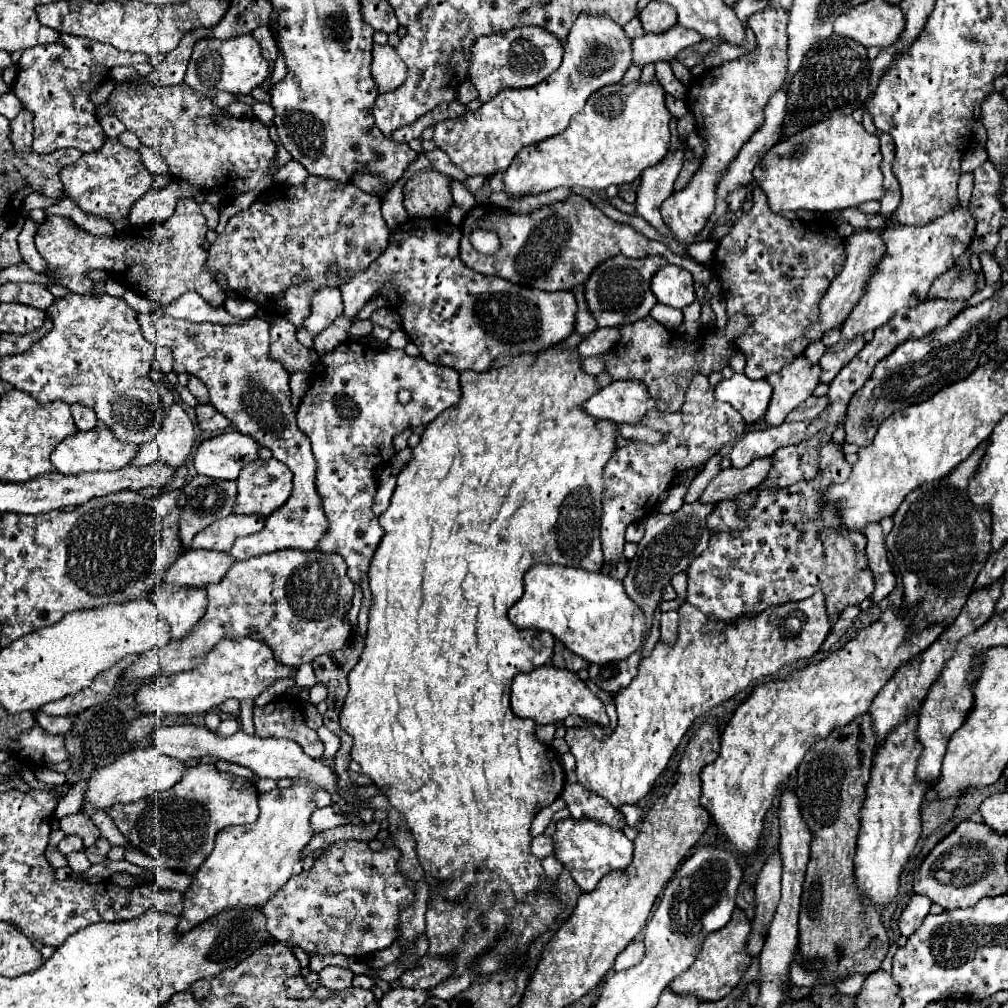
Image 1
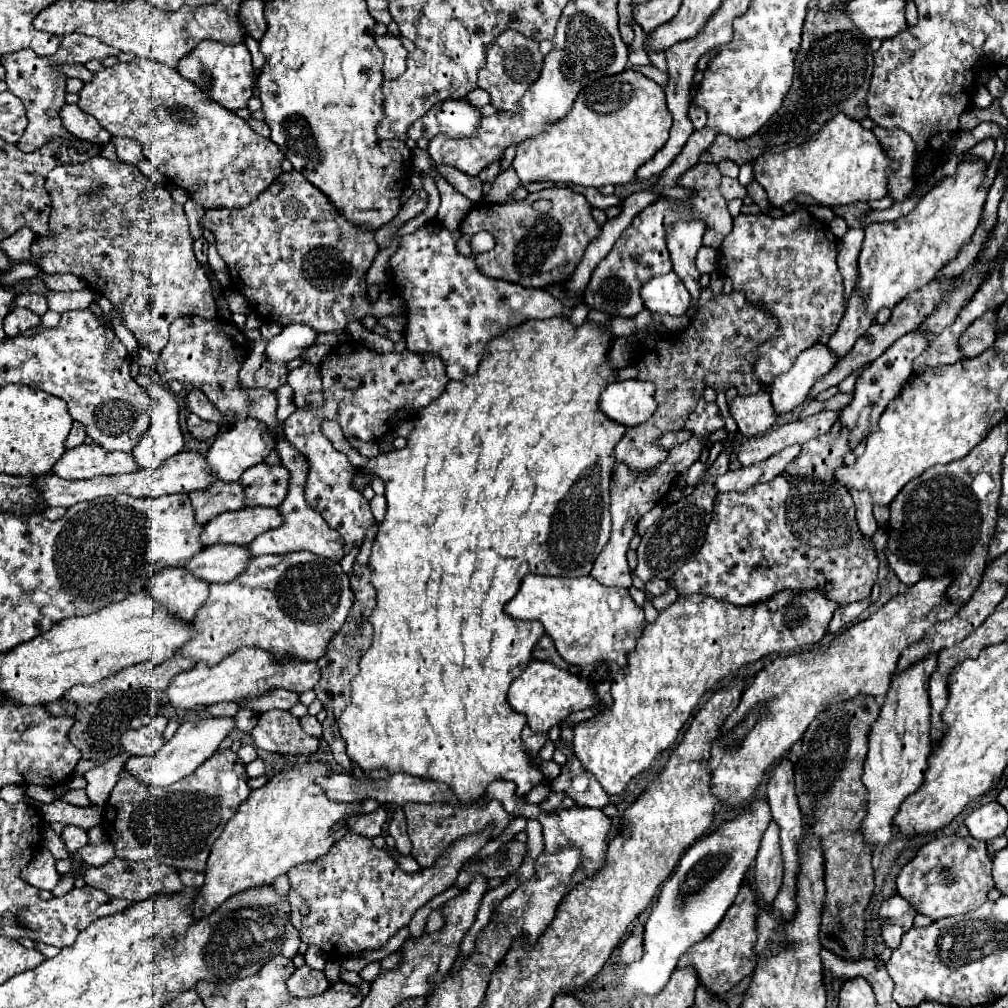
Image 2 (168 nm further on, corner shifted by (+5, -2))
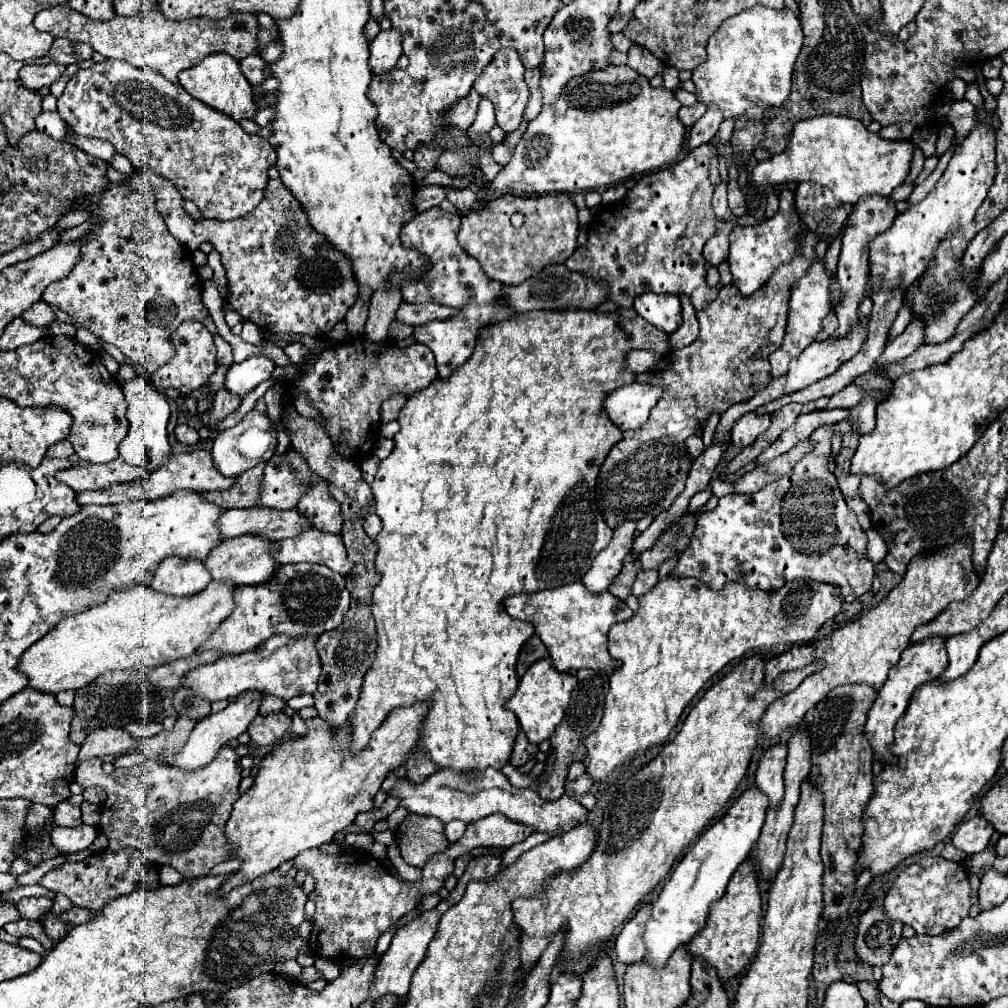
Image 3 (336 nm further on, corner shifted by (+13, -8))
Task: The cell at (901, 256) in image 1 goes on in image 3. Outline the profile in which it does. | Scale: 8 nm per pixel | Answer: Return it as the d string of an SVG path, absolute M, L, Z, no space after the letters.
M978 106L976 114L978 124L960 144L954 146L948 168L930 190L930 194L916 206L910 206L906 212L898 214L894 224L870 242L870 274L874 286L910 286L926 270L926 264L932 260L938 240L942 240L942 236L948 232L958 230L962 224L974 220L974 214L984 202L996 176L996 130L992 126L994 112L988 112L986 106Z

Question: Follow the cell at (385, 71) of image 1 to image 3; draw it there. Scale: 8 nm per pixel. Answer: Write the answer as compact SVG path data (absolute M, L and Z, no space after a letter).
M396 28L382 30L370 42L370 68L374 74L390 72L402 56L402 34Z

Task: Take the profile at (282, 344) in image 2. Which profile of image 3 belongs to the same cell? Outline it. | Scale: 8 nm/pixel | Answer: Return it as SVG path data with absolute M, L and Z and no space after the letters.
M264 356L248 358L240 364L232 364L226 372L224 388L238 398L244 398L248 392L252 392L260 382L268 380L274 370L274 362Z

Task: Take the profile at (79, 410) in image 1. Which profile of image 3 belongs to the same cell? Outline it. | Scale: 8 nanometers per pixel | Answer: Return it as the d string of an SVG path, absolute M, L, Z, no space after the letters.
M62 440L58 444L52 444L48 450L46 450L46 456L48 458L68 458L74 454L74 448L68 440Z

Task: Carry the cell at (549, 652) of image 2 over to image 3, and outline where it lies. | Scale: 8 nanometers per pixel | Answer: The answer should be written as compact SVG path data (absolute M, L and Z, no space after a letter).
M532 636L530 640L526 640L524 646L522 646L522 650L520 650L518 664L516 664L518 676L522 678L522 676L524 676L524 670L526 670L528 666L532 666L536 660L544 658L544 656L548 656L548 650L546 650L546 646L542 644L542 640L540 640L538 636Z

